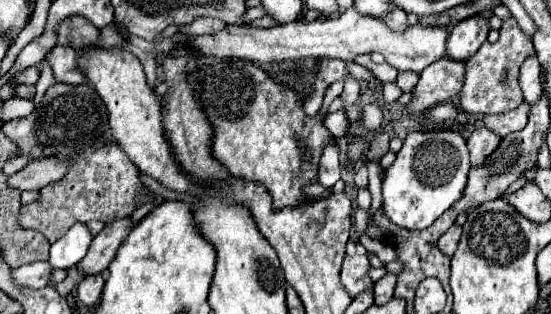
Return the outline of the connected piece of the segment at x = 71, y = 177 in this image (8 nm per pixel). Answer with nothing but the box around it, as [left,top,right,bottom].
[17,143,149,243]

